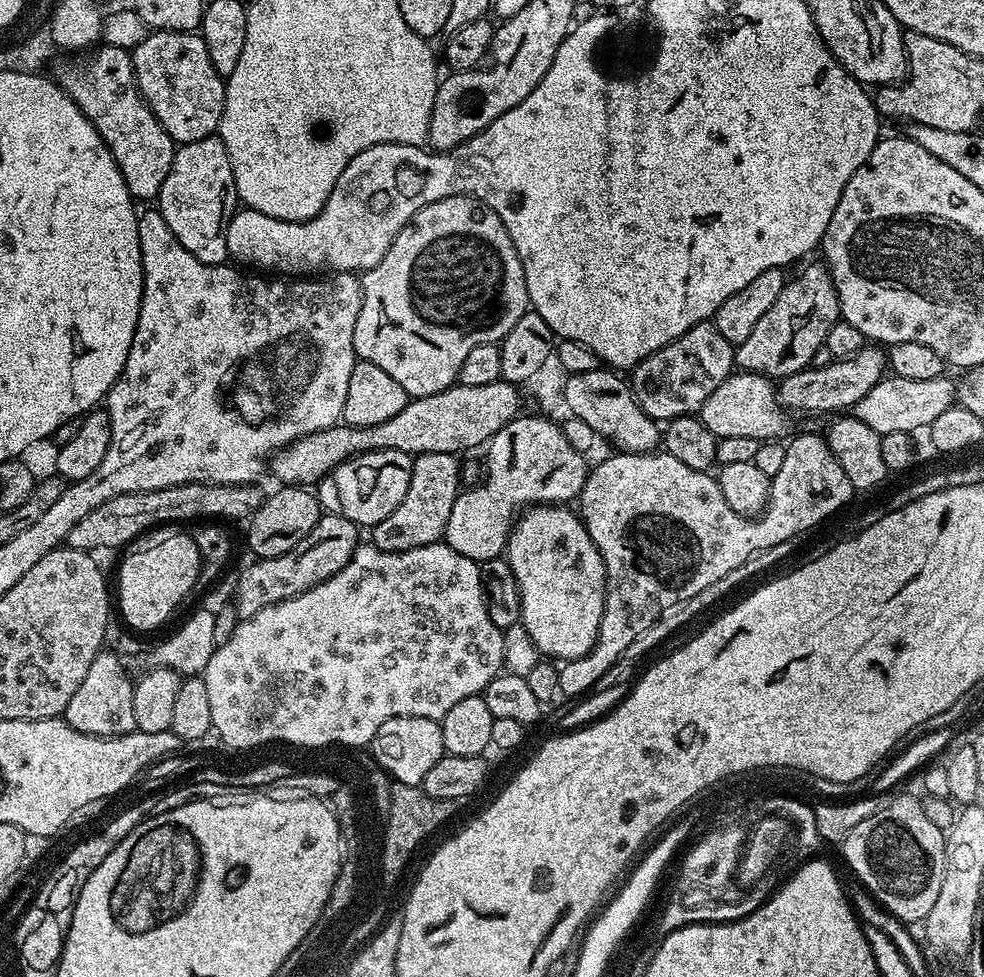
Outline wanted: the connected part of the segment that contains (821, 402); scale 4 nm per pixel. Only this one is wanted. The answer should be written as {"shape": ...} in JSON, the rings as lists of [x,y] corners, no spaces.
{"shape":[[[865,346],[845,360],[833,360],[821,368],[809,366],[783,377],[778,384],[778,399],[785,409],[796,412],[834,412],[855,409],[858,398],[866,398],[870,390],[886,375],[886,352],[880,346]]]}

